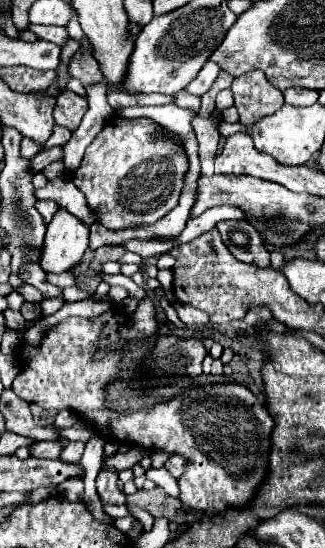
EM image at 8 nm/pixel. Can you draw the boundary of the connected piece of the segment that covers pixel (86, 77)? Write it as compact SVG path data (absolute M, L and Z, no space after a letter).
M78 50L74 54L74 58L70 62L70 78L78 78L84 86L104 80L104 76L98 68L98 62L90 50Z

